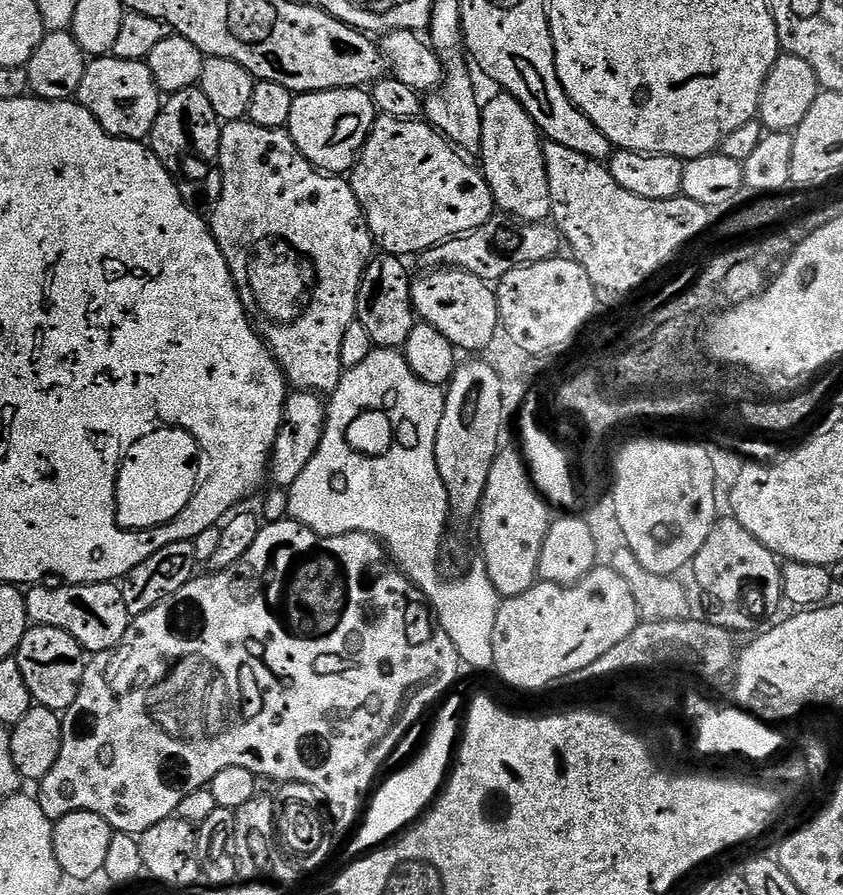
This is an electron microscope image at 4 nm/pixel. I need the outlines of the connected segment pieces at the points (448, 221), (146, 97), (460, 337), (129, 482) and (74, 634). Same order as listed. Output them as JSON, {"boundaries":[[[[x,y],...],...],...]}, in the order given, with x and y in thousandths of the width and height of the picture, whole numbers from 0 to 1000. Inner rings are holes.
{"boundaries":[[[[452,128],[442,136],[432,164],[422,175],[415,204],[427,234],[432,236],[442,269],[454,280],[476,288],[485,288],[492,282],[493,285],[501,284],[507,277],[514,277],[527,268],[567,257],[567,253],[575,250],[586,240],[584,213],[573,191],[563,182],[554,183],[549,177],[537,162],[502,133],[473,134]]],[[[129,60],[115,63],[101,70],[89,111],[98,121],[107,123],[107,127],[112,127],[123,146],[132,152],[170,158],[179,153],[180,142],[190,126],[192,104],[172,68],[146,67]]],[[[518,299],[509,303],[508,308],[490,312],[489,315],[489,343],[492,344],[495,354],[502,361],[515,364],[520,373],[529,373],[536,385],[547,394],[569,396],[582,384],[584,379],[594,370],[591,337],[585,318],[580,314],[567,311],[562,306],[553,306],[542,299]]],[[[208,476],[180,479],[164,494],[154,496],[135,537],[138,585],[142,590],[166,593],[199,585],[214,577],[237,536],[233,516],[236,507],[233,491]]],[[[136,651],[130,653],[82,653],[70,654],[72,657],[52,657],[53,655],[38,655],[32,658],[28,672],[31,673],[31,686],[39,698],[49,697],[69,704],[78,704],[88,717],[93,717],[101,730],[113,731],[129,728],[132,724],[139,724],[145,717],[154,696],[154,689],[149,682],[149,673],[145,673],[145,664]]]]}

